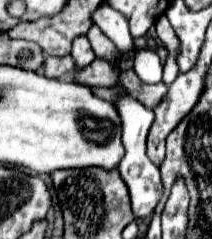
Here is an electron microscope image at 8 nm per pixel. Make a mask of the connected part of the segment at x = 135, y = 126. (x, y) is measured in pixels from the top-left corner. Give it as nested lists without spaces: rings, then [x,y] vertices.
[[[123,94],[119,96],[115,102],[115,108],[119,112],[121,118],[121,126],[123,126],[123,146],[125,146],[125,156],[119,162],[119,174],[123,178],[123,182],[127,184],[129,196],[131,196],[131,208],[135,218],[147,218],[149,214],[153,214],[159,198],[161,198],[161,176],[159,176],[159,168],[147,158],[145,154],[145,140],[147,140],[147,132],[153,124],[153,110],[145,108],[141,102],[137,102],[133,96]]]

